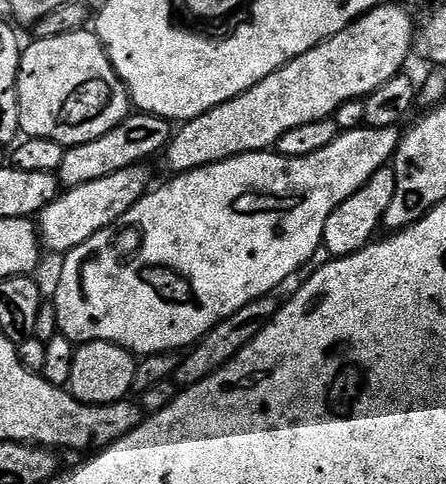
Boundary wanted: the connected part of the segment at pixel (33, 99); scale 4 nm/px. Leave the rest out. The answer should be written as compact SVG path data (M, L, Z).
M83 29L76 33L64 33L64 37L48 37L47 39L34 39L31 47L27 46L22 53L20 61L20 73L18 74L18 104L20 105L20 131L23 136L31 139L47 139L56 141L63 147L75 147L88 141L96 141L96 137L104 137L112 129L116 129L131 114L132 104L130 102L130 92L127 91L122 78L114 72L114 66L110 64L110 59L106 56L106 51L102 43L98 40L97 34L93 30Z

